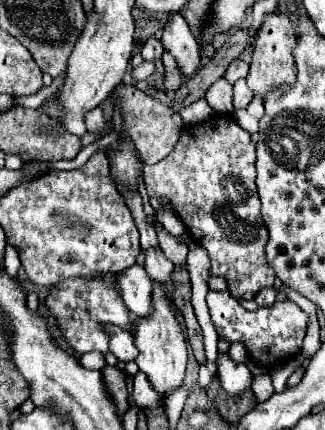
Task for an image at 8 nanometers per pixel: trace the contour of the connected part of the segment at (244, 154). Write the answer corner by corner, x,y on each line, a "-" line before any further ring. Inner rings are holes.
217,115
217,121
211,119
193,127
185,127
175,149
163,161
143,167
143,181
149,197
169,199
173,211
177,211
177,215
185,223
189,235
207,249
213,275
227,279
229,293
233,297
253,299
259,289
273,287
275,271
265,259
269,231
259,213
261,203
255,187
255,143
231,115

